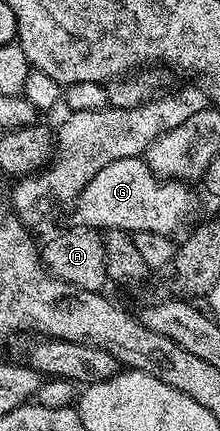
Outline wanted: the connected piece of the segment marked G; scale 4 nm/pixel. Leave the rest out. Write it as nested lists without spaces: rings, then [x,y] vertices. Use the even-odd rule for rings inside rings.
[[[142,157],[116,159],[116,163],[97,172],[72,210],[78,220],[75,222],[83,229],[122,229],[131,235],[148,231],[170,237],[194,213],[194,197],[190,189],[189,184],[159,177]]]

